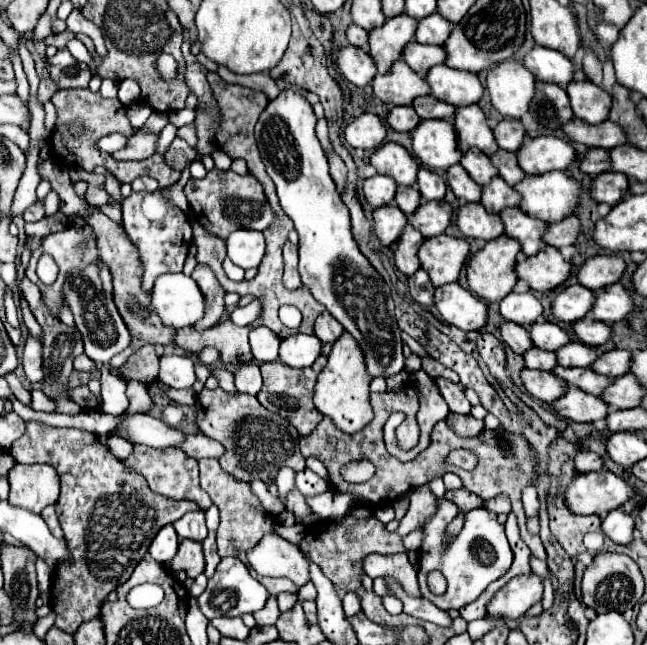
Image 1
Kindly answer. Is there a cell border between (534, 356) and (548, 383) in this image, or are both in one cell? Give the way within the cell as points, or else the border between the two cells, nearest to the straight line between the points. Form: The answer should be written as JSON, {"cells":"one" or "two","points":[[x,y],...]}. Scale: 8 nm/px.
{"cells":"two","points":[[525,368],[531,370],[553,372]]}

